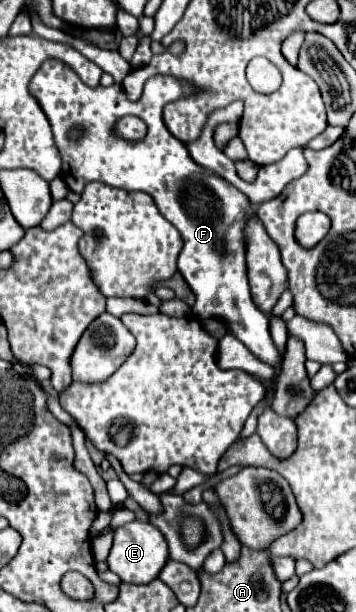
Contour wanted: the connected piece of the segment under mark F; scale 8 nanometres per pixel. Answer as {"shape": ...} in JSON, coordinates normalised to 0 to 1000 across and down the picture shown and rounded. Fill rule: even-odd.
{"shape":[[[126,100],[126,106],[87,129],[81,145],[98,155],[98,162],[110,165],[115,178],[126,181],[126,188],[132,188],[143,208],[149,208],[149,227],[154,227],[154,237],[160,237],[160,243],[171,250],[171,260],[177,260],[171,292],[194,302],[194,309],[211,312],[211,315],[233,315],[233,306],[244,299],[278,296],[278,289],[284,289],[284,299],[295,299],[295,302],[351,309],[351,312],[402,312],[402,315],[424,319],[430,328],[441,328],[435,335],[441,335],[447,348],[475,364],[486,364],[503,374],[508,387],[514,387],[514,407],[508,407],[503,423],[497,423],[497,440],[508,443],[525,466],[537,469],[537,475],[553,485],[553,492],[542,498],[542,515],[565,518],[565,521],[626,518],[643,528],[649,544],[671,557],[683,557],[688,567],[728,590],[750,593],[756,600],[778,600],[778,593],[789,590],[789,577],[784,577],[784,570],[772,567],[772,560],[756,547],[756,518],[716,502],[716,495],[705,492],[705,482],[699,482],[699,466],[694,466],[683,371],[688,371],[694,358],[716,348],[711,335],[699,332],[699,325],[677,312],[666,312],[654,302],[643,302],[632,292],[621,292],[615,286],[587,283],[581,276],[542,266],[522,237],[492,227],[469,209],[461,209],[458,194],[452,194],[458,175],[469,168],[486,168],[508,158],[551,154],[559,145],[542,136],[531,136],[520,129],[497,129],[486,123],[435,123],[407,136],[396,162],[390,165],[362,165],[334,139],[312,139],[312,142],[284,142],[278,139],[272,145],[250,145],[171,100]],[[351,188],[379,188],[396,198],[407,198],[413,221],[396,230],[346,227],[323,214],[329,198]],[[211,204],[239,211],[239,221],[216,234],[188,227],[188,214]]]}

